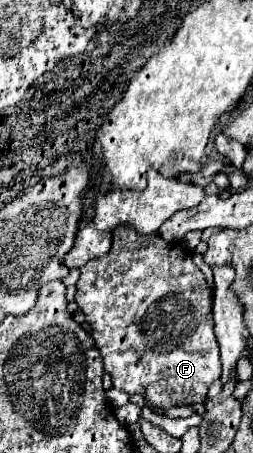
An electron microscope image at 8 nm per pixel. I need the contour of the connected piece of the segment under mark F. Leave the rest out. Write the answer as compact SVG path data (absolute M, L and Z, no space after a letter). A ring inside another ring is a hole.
M117 225L113 229L113 245L111 251L105 257L87 261L81 269L81 277L77 281L77 295L75 295L75 303L81 307L81 311L87 317L87 323L91 325L91 337L95 339L101 355L103 355L103 365L105 371L111 373L113 377L113 387L115 389L123 389L129 395L143 395L145 401L161 407L161 409L169 409L179 405L193 405L193 401L205 401L209 385L221 377L221 359L219 359L219 343L217 337L213 333L213 317L211 317L211 309L213 309L213 293L211 287L207 285L207 279L203 275L201 269L197 269L197 265L193 263L193 253L187 247L181 247L181 243L171 243L165 241L159 233L151 233L151 235L139 235L133 227L125 227L125 225Z

